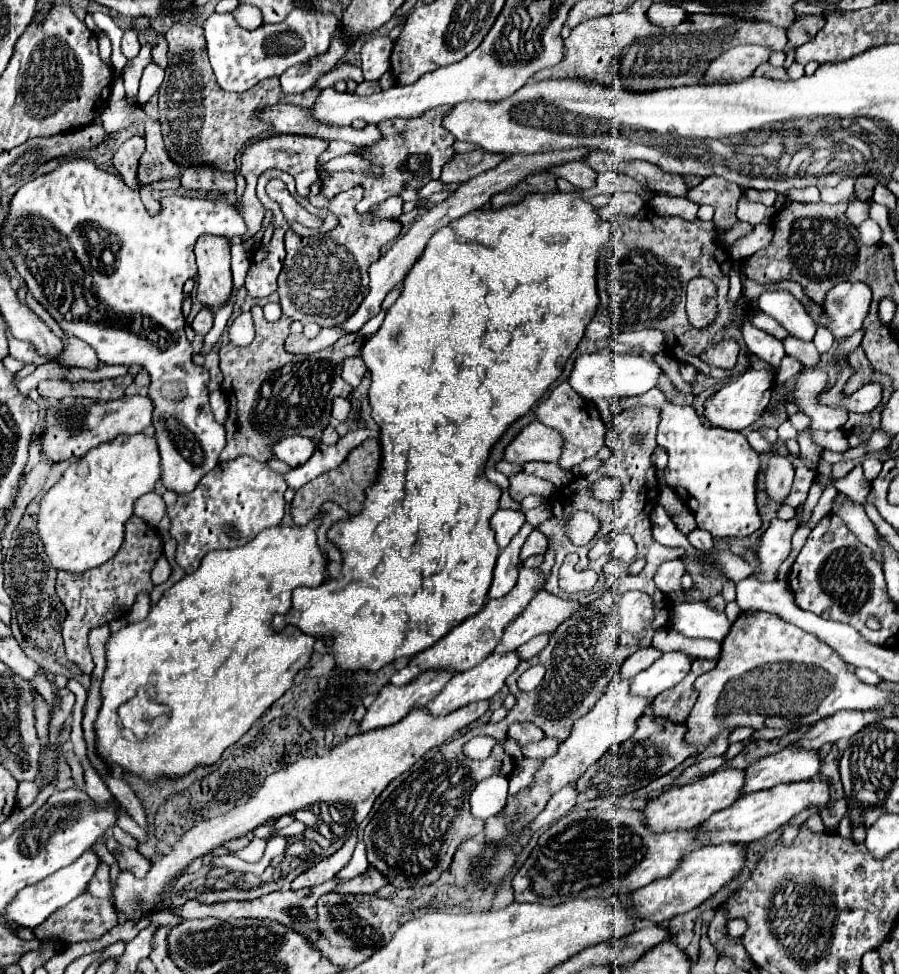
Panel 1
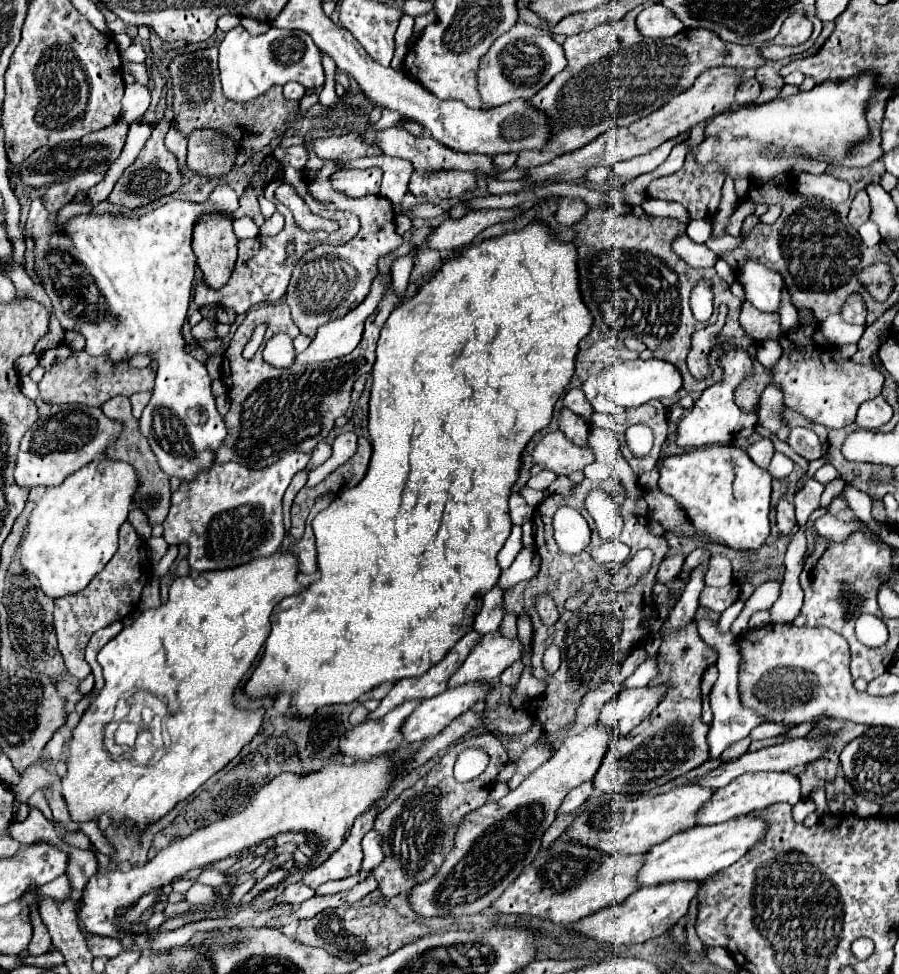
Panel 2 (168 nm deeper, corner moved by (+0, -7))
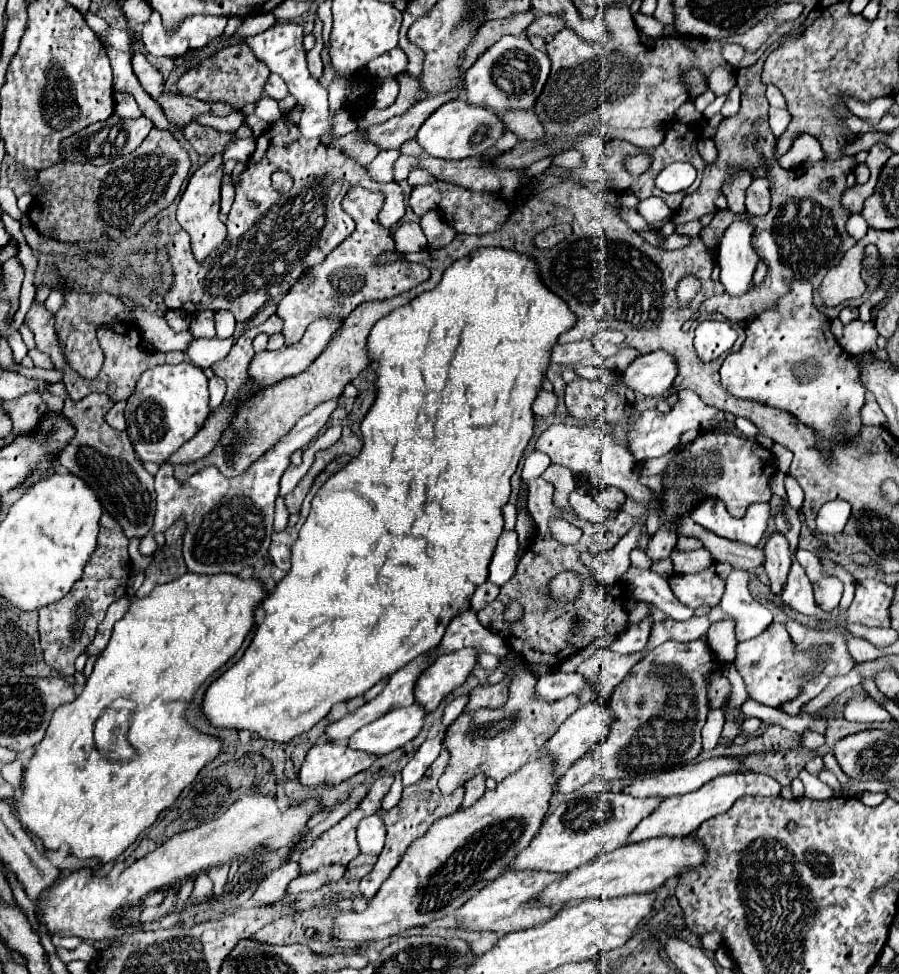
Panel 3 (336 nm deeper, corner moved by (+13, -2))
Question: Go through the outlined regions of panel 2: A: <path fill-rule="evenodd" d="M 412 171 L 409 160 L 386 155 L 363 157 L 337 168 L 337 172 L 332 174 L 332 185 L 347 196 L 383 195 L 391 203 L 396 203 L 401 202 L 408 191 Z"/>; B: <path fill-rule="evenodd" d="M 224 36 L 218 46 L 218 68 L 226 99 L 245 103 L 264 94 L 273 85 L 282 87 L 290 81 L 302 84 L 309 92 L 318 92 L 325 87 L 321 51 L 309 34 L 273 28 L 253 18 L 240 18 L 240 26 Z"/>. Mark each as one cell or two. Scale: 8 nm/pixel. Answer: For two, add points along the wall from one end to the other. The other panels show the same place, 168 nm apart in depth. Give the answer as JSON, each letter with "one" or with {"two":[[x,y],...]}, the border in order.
{"A":{"two":[[341,167],[378,168],[382,172],[379,194]]},"B":{"two":[[240,25],[253,35],[262,33],[270,27]]}}

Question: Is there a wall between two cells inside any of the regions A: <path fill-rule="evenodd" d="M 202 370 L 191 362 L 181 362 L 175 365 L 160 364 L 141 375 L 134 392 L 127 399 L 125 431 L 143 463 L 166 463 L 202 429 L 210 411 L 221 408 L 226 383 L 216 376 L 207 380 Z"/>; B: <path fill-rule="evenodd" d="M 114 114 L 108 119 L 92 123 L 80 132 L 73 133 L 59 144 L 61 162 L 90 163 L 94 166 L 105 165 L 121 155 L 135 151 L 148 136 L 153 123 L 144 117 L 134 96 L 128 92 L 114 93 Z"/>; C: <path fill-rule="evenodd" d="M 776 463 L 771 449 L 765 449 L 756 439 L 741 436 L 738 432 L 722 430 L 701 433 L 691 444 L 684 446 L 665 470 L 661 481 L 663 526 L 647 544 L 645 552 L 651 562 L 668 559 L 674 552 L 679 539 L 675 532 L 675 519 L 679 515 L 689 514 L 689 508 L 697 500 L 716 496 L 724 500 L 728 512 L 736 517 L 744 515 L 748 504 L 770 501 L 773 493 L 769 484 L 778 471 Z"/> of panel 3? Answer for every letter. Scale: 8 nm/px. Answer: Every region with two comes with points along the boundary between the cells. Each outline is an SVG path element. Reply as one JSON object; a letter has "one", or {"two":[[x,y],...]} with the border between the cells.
{"A":{"two":[[208,380],[208,405],[211,409]]},"B":{"two":[[114,114],[123,117],[142,116]]},"C":"one"}

